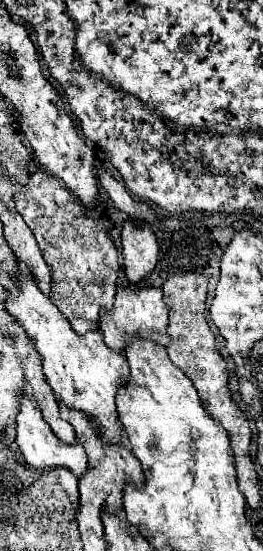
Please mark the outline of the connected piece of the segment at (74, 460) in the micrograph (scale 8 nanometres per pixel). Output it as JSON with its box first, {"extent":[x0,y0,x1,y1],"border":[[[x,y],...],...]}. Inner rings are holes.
{"extent":[16,395,86,479],"border":[[[22,395],[20,401],[20,413],[16,417],[16,443],[24,455],[24,461],[34,467],[34,469],[54,469],[54,467],[64,467],[68,471],[72,471],[76,475],[76,479],[80,479],[86,473],[86,451],[82,445],[66,445],[62,443],[52,431],[50,425],[42,419],[42,413],[38,409],[38,403],[34,399],[30,399],[28,395]]]}

